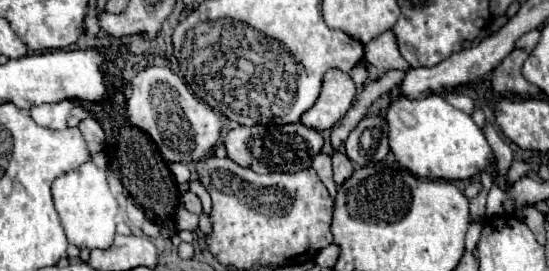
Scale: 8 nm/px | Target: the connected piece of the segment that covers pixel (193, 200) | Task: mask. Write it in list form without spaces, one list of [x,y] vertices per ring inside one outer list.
[[[190,190],[182,196],[182,206],[184,206],[186,210],[194,212],[194,214],[202,214],[202,204],[200,204],[200,198],[198,198],[194,192],[190,192]]]

